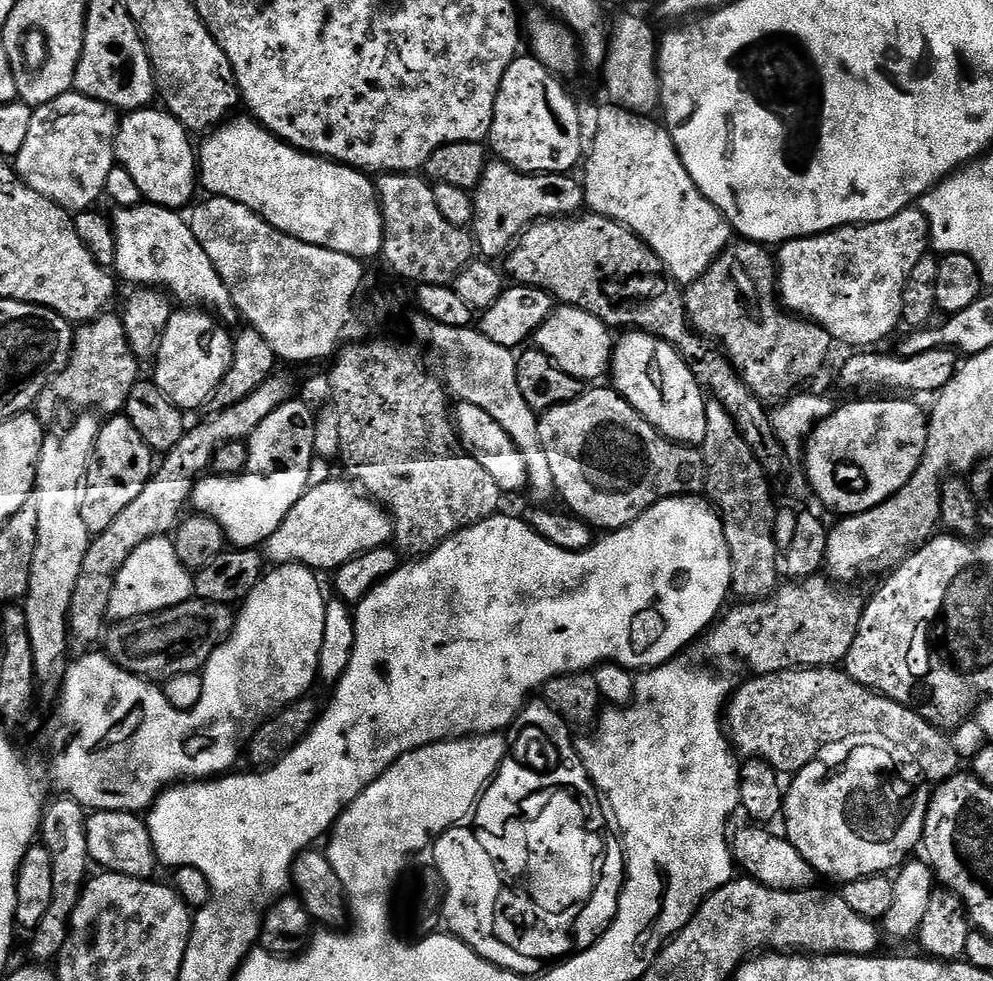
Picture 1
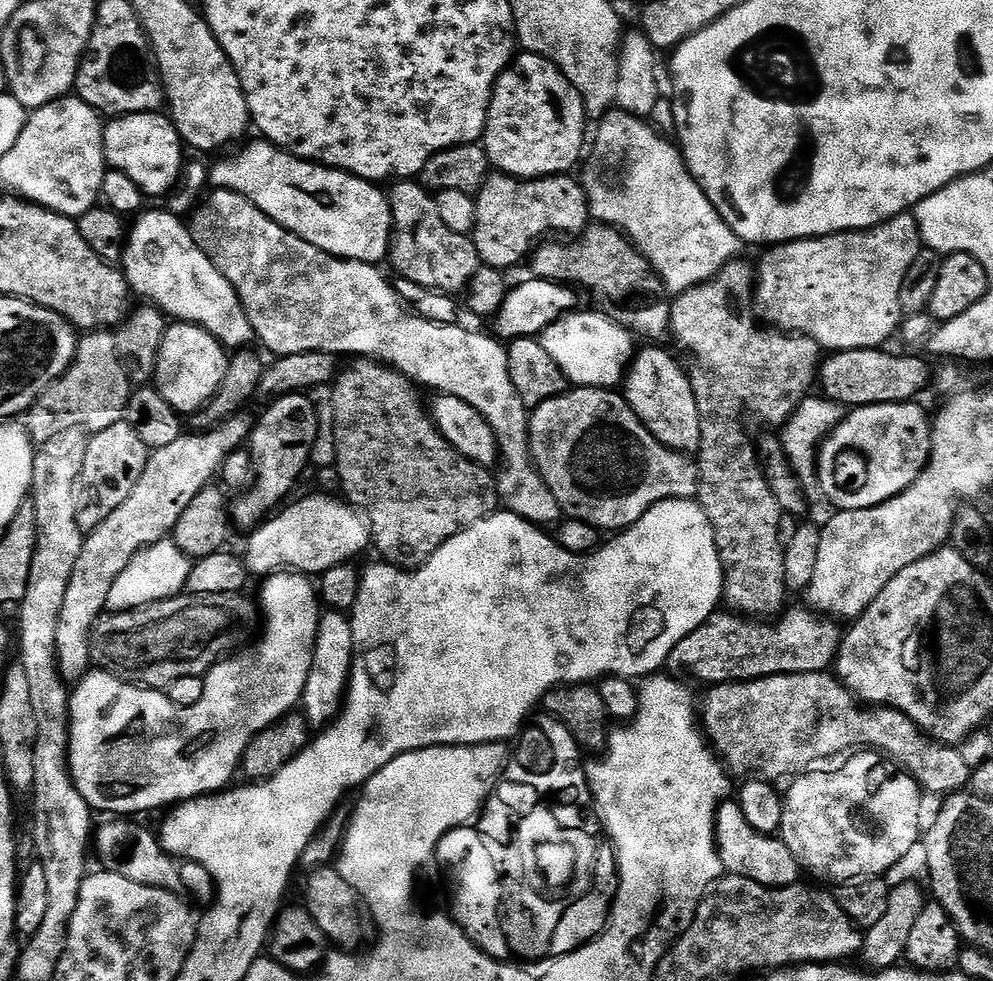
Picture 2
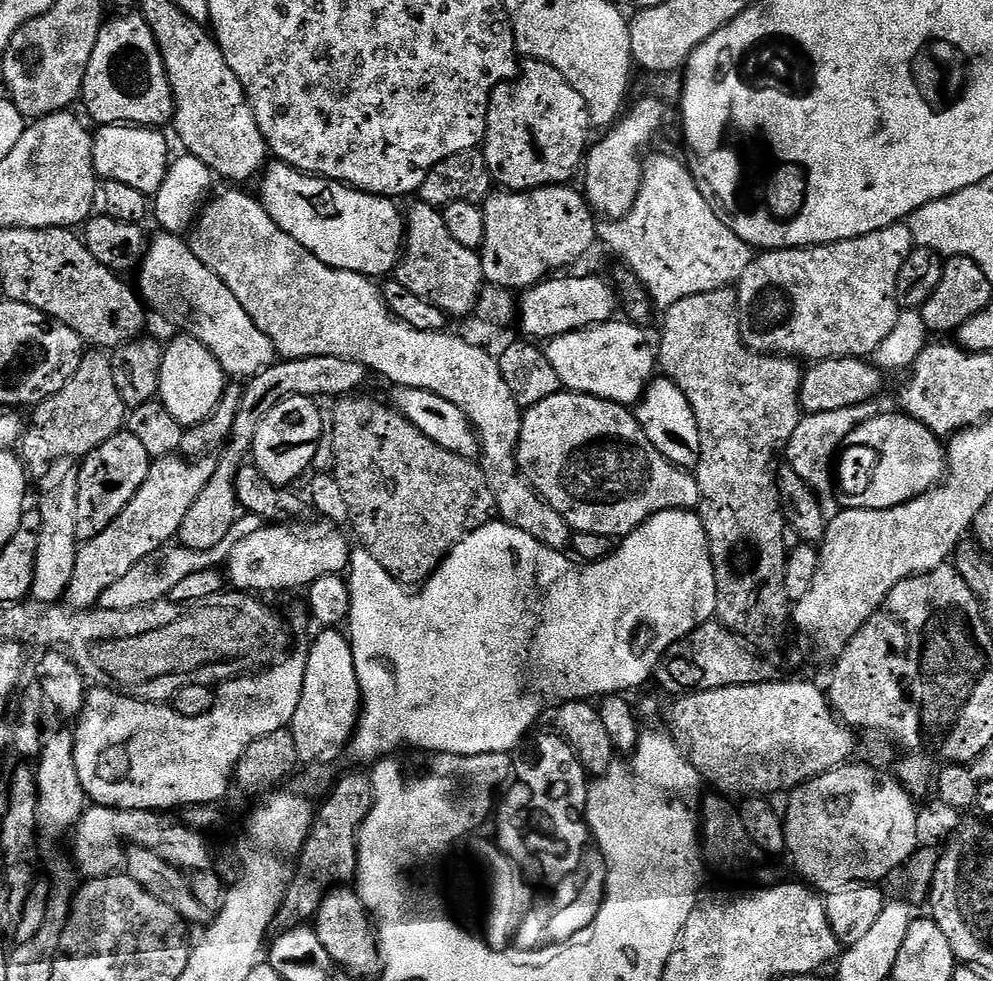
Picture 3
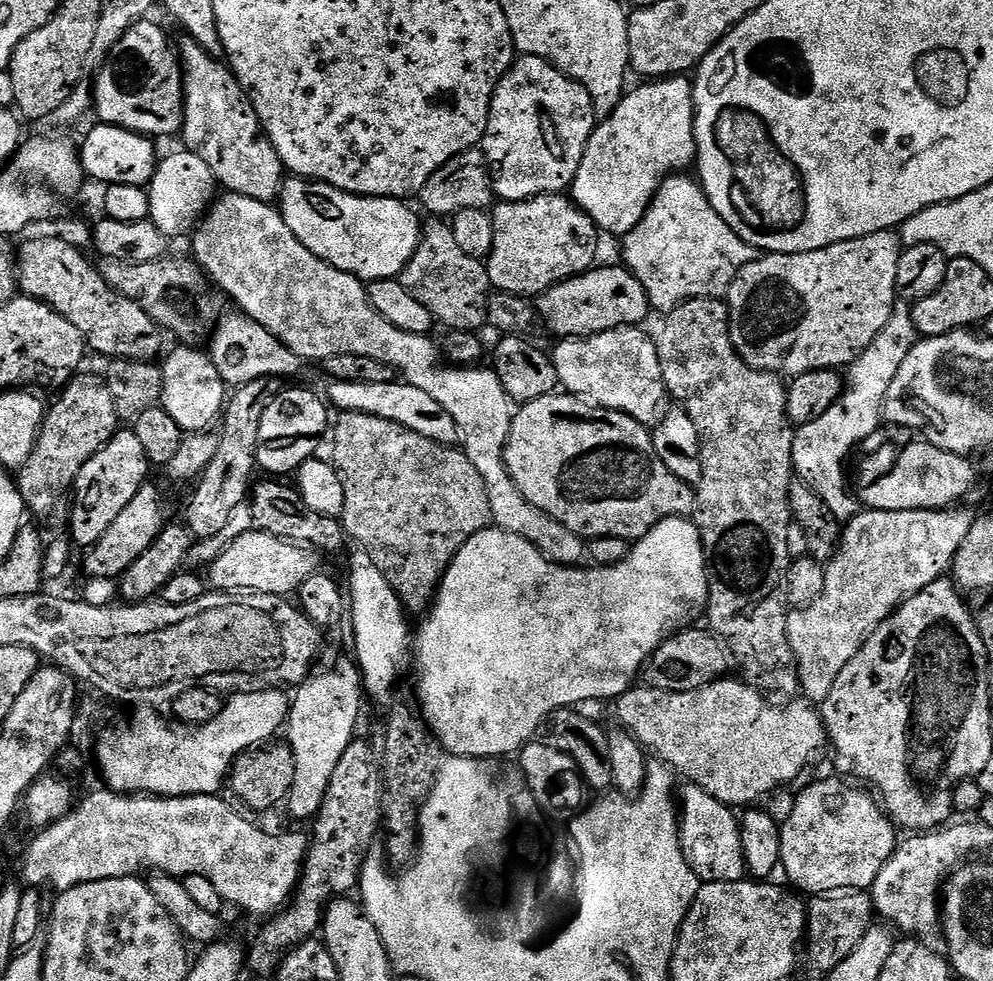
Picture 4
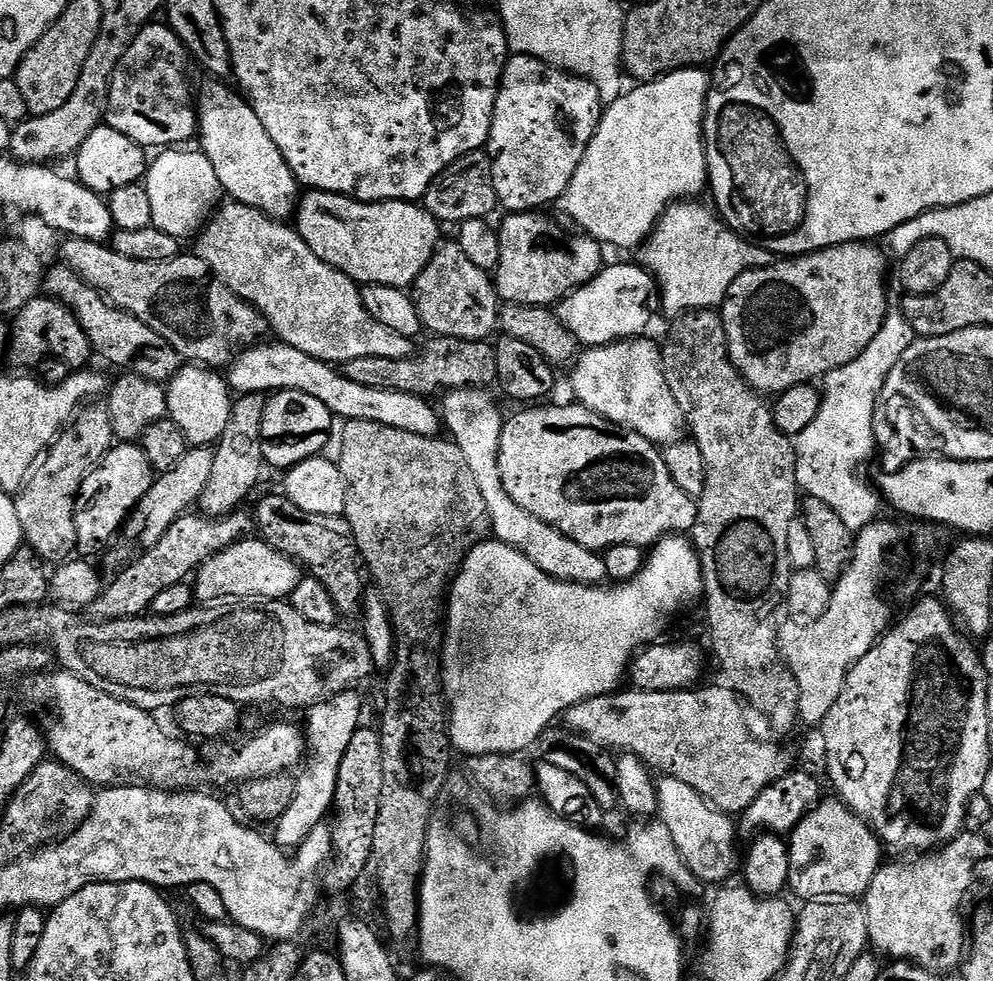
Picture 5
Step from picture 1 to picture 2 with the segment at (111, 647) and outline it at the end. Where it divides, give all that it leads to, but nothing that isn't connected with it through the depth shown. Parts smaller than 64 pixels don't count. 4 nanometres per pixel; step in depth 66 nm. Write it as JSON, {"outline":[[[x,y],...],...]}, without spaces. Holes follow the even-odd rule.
{"outline":[[[238,592],[213,596],[181,594],[147,604],[144,608],[131,608],[129,612],[105,614],[92,627],[91,659],[95,663],[97,660],[101,669],[111,669],[117,676],[141,688],[166,690],[170,682],[178,682],[178,678],[205,677],[215,664],[229,659],[253,639],[258,628],[258,604],[255,599],[247,600],[246,597]]]}

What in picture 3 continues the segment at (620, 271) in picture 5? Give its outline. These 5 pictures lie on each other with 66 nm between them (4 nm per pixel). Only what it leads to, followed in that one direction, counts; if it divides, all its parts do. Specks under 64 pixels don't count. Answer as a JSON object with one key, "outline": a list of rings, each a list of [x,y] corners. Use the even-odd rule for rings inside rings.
{"outline":[[[556,274],[541,280],[532,288],[523,289],[518,300],[518,328],[525,337],[536,342],[547,342],[562,334],[577,332],[592,324],[605,324],[613,319],[618,312],[618,293],[611,283],[608,284],[600,276],[568,276],[572,274]]]}

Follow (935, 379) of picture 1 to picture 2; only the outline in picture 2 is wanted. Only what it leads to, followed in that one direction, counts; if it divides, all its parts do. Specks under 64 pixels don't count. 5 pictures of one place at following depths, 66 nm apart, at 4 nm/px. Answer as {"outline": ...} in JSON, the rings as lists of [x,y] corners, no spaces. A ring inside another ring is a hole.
{"outline":[[[863,348],[862,350],[850,350],[844,352],[831,353],[823,359],[818,373],[818,382],[822,386],[821,393],[825,399],[832,400],[837,404],[846,407],[864,407],[866,405],[880,405],[893,403],[909,403],[920,392],[924,391],[931,378],[933,381],[934,372],[931,372],[926,364],[925,357],[918,357],[918,354],[908,354],[912,356],[898,356],[890,354],[882,348]]]}

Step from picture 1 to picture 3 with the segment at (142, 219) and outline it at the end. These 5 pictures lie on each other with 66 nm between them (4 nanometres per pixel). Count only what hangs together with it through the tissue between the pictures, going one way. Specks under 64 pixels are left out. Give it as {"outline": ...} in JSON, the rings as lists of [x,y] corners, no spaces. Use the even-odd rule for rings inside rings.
{"outline":[[[165,230],[159,234],[161,236],[153,235],[151,237],[138,269],[138,275],[140,275],[139,295],[150,304],[152,300],[153,306],[158,311],[169,312],[174,323],[181,324],[184,327],[181,329],[190,330],[191,335],[201,340],[218,358],[225,377],[251,378],[257,376],[262,370],[266,370],[271,364],[277,363],[278,353],[272,339],[266,334],[262,334],[262,330],[258,330],[258,326],[250,318],[250,314],[246,314],[246,310],[242,310],[242,302],[238,302],[238,298],[234,298],[234,294],[230,294],[226,282],[222,282],[222,278],[218,278],[218,274],[214,274],[214,270],[210,270],[210,266],[206,266],[192,253],[191,243],[187,239]],[[178,289],[184,290],[184,297],[178,296],[176,292]]]}

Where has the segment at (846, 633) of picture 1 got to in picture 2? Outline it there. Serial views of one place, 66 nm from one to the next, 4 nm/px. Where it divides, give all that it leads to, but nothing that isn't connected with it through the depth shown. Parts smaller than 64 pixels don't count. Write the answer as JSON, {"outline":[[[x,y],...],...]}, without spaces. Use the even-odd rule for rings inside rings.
{"outline":[[[789,607],[775,622],[761,622],[739,614],[723,616],[723,611],[717,610],[698,630],[686,634],[686,638],[674,646],[668,655],[667,675],[685,682],[701,680],[707,686],[715,686],[761,680],[764,676],[828,672],[840,653],[841,625],[811,607],[803,607]]]}

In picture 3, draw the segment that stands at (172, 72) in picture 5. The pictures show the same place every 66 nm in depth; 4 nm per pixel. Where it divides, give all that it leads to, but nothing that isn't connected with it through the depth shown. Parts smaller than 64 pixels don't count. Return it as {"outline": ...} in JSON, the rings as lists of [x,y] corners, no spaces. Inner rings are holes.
{"outline":[[[139,11],[116,15],[120,16],[105,19],[98,42],[94,42],[94,54],[90,54],[90,66],[86,66],[82,105],[100,126],[135,124],[163,129],[163,124],[173,123],[176,103],[154,30]]]}

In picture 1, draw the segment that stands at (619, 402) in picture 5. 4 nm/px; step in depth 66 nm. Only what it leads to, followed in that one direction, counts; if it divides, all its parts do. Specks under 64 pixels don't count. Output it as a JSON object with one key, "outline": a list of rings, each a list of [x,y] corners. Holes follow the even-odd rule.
{"outline":[[[557,307],[534,337],[535,347],[545,352],[566,374],[585,382],[596,382],[600,375],[609,371],[612,363],[614,336],[608,325],[581,308]]]}

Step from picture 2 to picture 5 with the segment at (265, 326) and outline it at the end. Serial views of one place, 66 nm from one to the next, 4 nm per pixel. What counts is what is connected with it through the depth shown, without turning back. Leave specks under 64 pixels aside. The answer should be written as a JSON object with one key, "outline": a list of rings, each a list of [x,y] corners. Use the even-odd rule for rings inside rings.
{"outline":[[[226,204],[204,225],[195,241],[195,251],[230,291],[264,315],[269,329],[277,332],[283,343],[333,366],[342,366],[354,358],[413,355],[413,341],[386,330],[382,322],[374,322],[360,297],[361,285],[322,262],[295,227],[271,220],[245,204]],[[463,388],[443,393],[442,420],[454,446],[462,450],[462,455],[474,474],[474,482],[478,482],[478,490],[482,490],[482,502],[486,502],[486,510],[492,523],[491,535],[526,554],[526,558],[530,558],[530,562],[534,562],[538,570],[550,574],[556,580],[572,580],[575,584],[604,584],[608,575],[601,553],[592,552],[586,546],[578,546],[574,538],[566,538],[566,534],[562,534],[554,526],[534,518],[530,510],[522,510],[522,506],[518,506],[514,498],[506,494],[506,486],[502,486],[502,474],[498,470],[498,450],[506,416],[505,413],[500,413],[500,408],[492,401],[490,393],[492,392],[484,388]]]}

